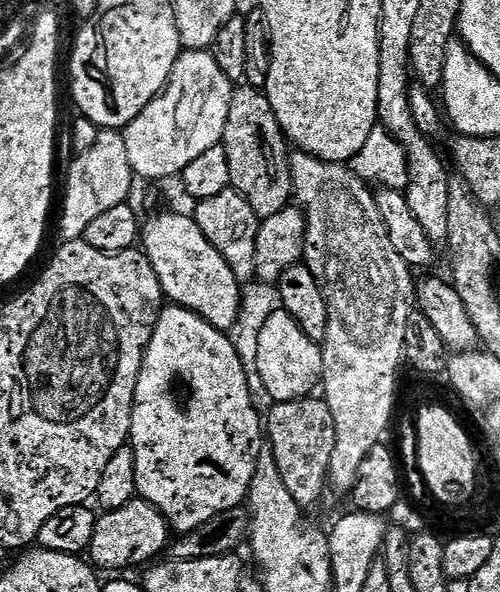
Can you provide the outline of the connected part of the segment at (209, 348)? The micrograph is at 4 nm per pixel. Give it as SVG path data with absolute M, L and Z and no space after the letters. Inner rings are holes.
M172 304L164 305L158 311L155 329L151 331L151 340L147 344L147 353L143 355L143 371L139 374L139 382L135 386L133 403L139 407L139 414L134 414L135 437L133 438L139 438L139 442L143 442L143 450L139 450L139 462L147 462L147 470L163 470L163 474L167 474L167 482L163 482L163 478L139 478L139 483L133 486L134 493L151 507L155 508L159 502L163 502L163 506L167 506L167 502L195 502L195 506L199 506L203 514L211 510L215 515L219 515L223 510L244 505L255 466L256 455L253 451L261 438L259 436L261 414L255 411L255 406L251 403L251 390L247 387L247 374L243 371L243 362L239 359L239 355L241 355L240 351L230 343L224 331L211 326L193 311Z

